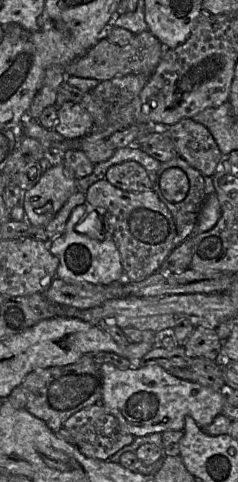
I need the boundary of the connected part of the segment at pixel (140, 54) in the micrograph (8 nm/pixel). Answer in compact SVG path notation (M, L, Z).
M148 30L135 34L133 40L125 46L118 46L106 38L101 38L85 55L69 64L65 68L65 74L66 76L94 78L98 81L109 80L127 74L151 76L158 66L164 51L165 47Z

